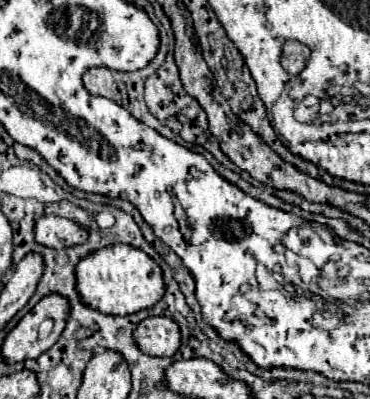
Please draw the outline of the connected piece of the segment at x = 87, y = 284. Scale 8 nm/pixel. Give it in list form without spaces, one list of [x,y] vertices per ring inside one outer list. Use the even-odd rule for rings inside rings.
[[[123,243],[97,249],[83,257],[83,261],[75,265],[75,287],[87,307],[105,315],[131,315],[141,309],[151,309],[165,293],[159,265],[141,249]]]

